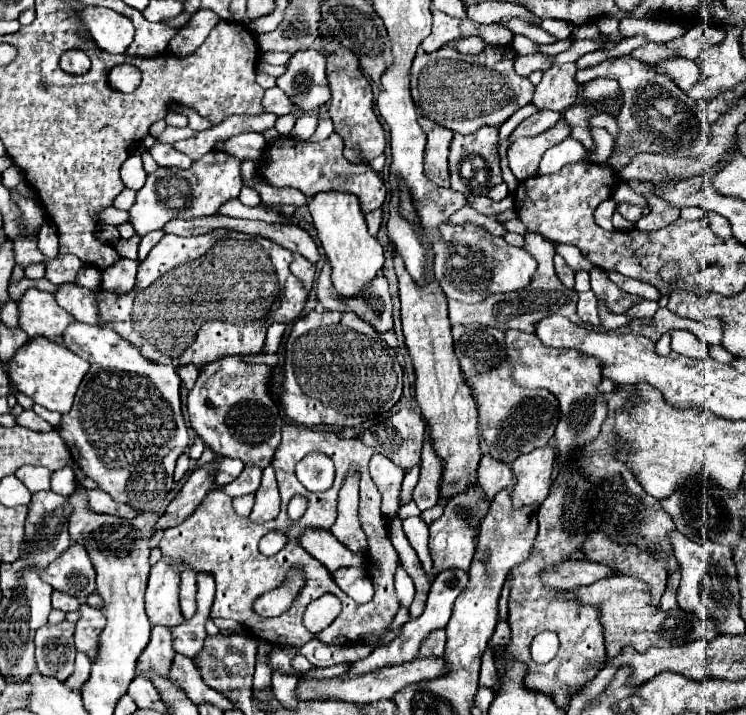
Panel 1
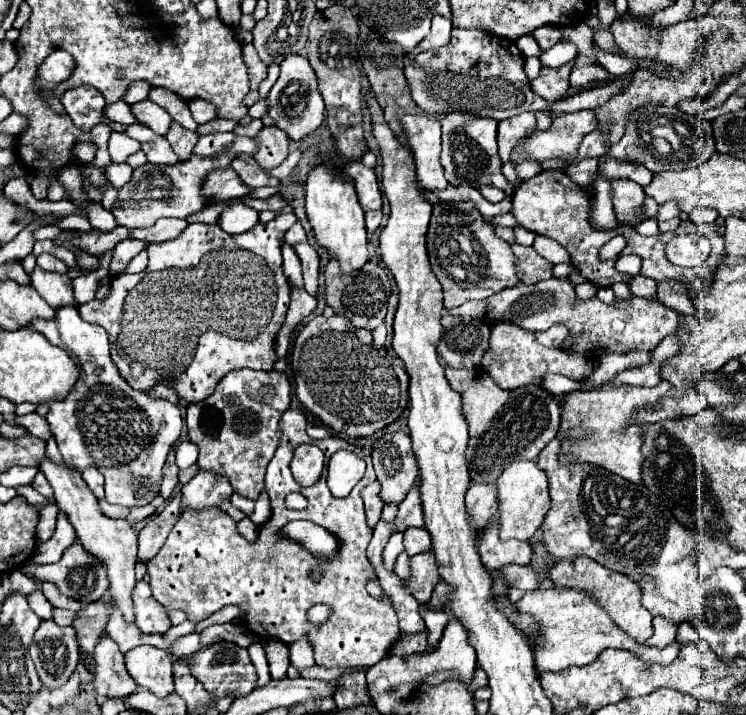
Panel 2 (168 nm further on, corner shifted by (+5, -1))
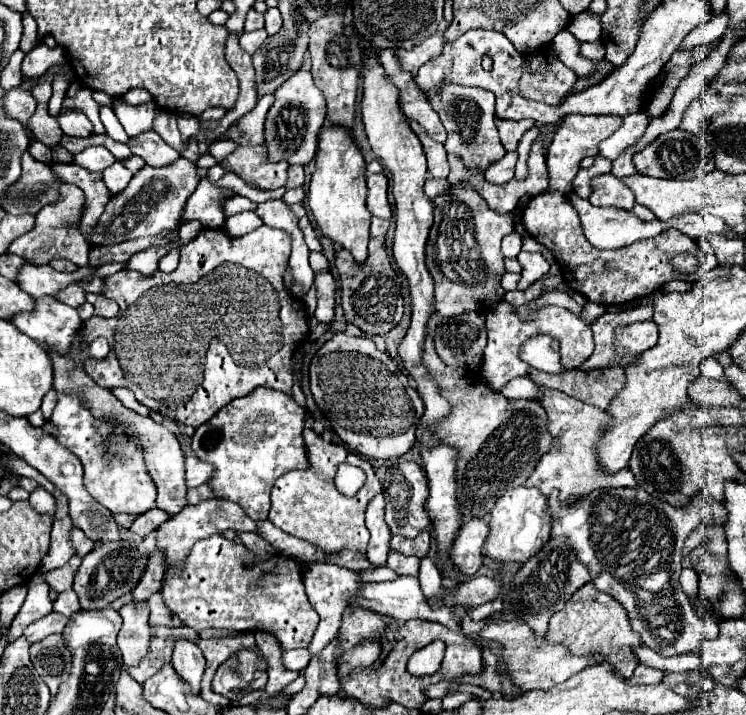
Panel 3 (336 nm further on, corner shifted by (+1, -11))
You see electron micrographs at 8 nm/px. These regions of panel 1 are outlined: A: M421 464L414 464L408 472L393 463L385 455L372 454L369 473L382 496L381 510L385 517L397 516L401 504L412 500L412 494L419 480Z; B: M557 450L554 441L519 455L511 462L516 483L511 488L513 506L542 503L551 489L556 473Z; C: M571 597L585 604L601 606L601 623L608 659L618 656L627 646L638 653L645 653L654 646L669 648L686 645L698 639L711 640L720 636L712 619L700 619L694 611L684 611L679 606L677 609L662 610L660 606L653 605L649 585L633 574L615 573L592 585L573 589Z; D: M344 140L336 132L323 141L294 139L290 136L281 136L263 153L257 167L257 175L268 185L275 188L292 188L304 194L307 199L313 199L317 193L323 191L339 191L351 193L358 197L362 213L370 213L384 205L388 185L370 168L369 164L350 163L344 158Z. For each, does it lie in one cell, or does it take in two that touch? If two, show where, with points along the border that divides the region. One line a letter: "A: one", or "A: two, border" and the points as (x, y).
A: two, border (405, 472), (400, 483), (401, 503)
B: one
C: one
D: one

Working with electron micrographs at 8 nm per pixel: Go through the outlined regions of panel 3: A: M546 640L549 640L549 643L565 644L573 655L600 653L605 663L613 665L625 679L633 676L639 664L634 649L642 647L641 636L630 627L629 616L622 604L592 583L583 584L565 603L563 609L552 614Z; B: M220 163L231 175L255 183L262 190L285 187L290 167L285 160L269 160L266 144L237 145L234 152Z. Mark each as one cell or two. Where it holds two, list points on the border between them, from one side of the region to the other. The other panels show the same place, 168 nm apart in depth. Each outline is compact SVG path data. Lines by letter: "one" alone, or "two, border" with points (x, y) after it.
A: one
B: one

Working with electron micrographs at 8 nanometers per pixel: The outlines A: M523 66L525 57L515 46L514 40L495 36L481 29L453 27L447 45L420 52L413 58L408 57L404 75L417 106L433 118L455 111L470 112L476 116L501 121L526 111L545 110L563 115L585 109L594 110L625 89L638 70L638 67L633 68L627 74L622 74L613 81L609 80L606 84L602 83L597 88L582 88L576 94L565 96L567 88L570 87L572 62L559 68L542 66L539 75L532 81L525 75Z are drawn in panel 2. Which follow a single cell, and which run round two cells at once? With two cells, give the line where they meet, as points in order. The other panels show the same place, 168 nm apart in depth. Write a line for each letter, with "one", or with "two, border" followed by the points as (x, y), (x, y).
A: two, border (530, 81), (531, 89), (548, 101), (554, 101), (564, 96)

